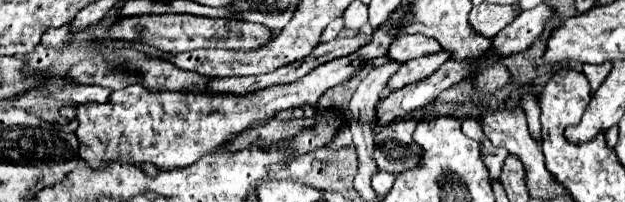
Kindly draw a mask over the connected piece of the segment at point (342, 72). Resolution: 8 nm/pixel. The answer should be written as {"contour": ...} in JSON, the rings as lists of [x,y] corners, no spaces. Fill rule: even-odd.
{"contour":[[[389,26],[373,34],[371,44],[363,50],[337,58],[335,62],[325,62],[315,68],[307,78],[299,82],[269,86],[245,96],[207,96],[207,94],[183,94],[183,92],[151,92],[141,84],[115,90],[109,104],[83,104],[77,108],[77,138],[79,138],[79,156],[87,160],[93,170],[99,170],[105,162],[121,162],[131,166],[143,166],[151,162],[161,172],[187,168],[195,164],[203,154],[209,154],[227,138],[241,134],[255,122],[267,120],[281,110],[299,108],[315,104],[319,96],[345,82],[363,62],[385,56],[387,46],[391,44]]]}

